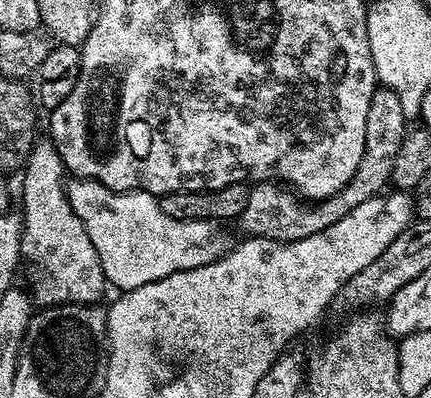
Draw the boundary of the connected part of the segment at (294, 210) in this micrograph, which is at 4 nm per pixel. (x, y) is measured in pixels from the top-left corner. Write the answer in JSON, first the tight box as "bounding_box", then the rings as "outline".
{"bounding_box":[240,88,408,241],"outline":[[[375,88],[372,104],[368,107],[368,127],[364,131],[364,155],[360,159],[360,167],[356,167],[356,175],[352,175],[349,183],[326,201],[306,204],[289,188],[274,181],[255,184],[246,194],[246,206],[240,218],[243,234],[270,237],[273,241],[295,241],[316,235],[324,231],[324,227],[332,227],[332,223],[344,219],[348,211],[360,207],[360,203],[368,203],[368,199],[379,196],[390,185],[394,160],[398,157],[407,131],[408,119],[404,115],[404,107],[400,107],[398,96],[391,89]]]}

